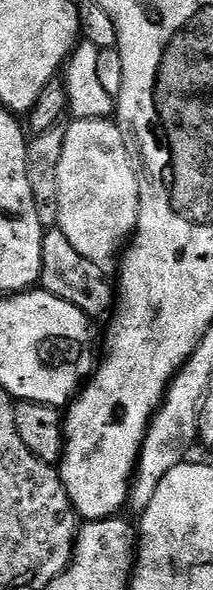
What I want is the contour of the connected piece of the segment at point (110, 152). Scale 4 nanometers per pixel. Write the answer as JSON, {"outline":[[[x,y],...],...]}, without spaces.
{"outline":[[[109,117],[73,119],[70,127],[65,131],[65,140],[59,143],[59,154],[56,158],[56,226],[65,234],[67,241],[75,245],[80,255],[94,261],[106,261],[105,259],[111,258],[113,254],[116,256],[126,246],[127,240],[137,230],[137,214],[141,212],[139,201],[141,183],[135,170],[134,160],[133,163],[129,160],[129,147],[125,144],[126,132],[116,122],[113,124],[113,121]]]}

